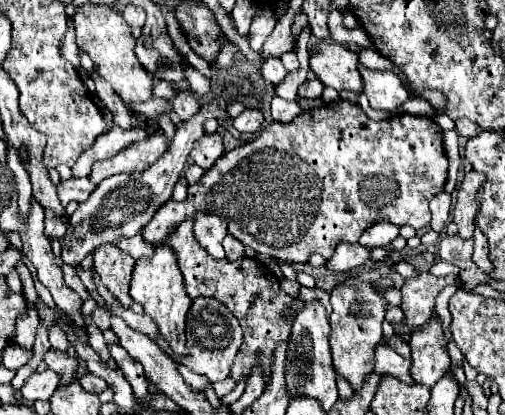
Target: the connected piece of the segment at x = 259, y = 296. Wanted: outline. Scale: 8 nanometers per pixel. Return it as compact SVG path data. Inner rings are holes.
M192 220L178 224L176 232L172 232L172 236L168 236L168 240L162 240L158 246L168 246L174 250L174 254L178 258L178 268L184 276L184 286L186 286L186 292L190 298L214 296L222 304L226 304L228 310L232 310L232 314L238 318L238 322L244 330L244 342L240 346L240 352L236 354L230 376L236 382L242 378L242 374L248 376L256 362L256 354L260 352L264 358L264 360L260 360L260 364L264 366L264 380L268 382L274 344L276 344L276 340L288 340L288 336L290 336L290 322L284 320L280 316L280 312L286 306L290 306L292 298L284 294L278 278L268 268L264 268L262 262L258 262L254 258L240 258L240 260L228 262L228 260L216 260L216 258L208 256L208 252L204 252L204 248L200 248L200 244L196 244L192 228L194 228Z

